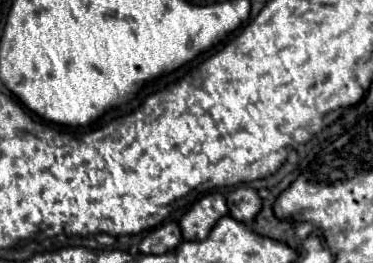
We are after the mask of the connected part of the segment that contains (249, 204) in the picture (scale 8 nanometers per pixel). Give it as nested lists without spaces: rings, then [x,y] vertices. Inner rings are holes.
[[[243,186],[243,188],[237,188],[235,192],[231,192],[227,196],[227,204],[231,210],[231,218],[243,220],[247,224],[251,224],[255,220],[255,216],[261,212],[261,206],[263,206],[257,190],[253,190],[249,186]]]

